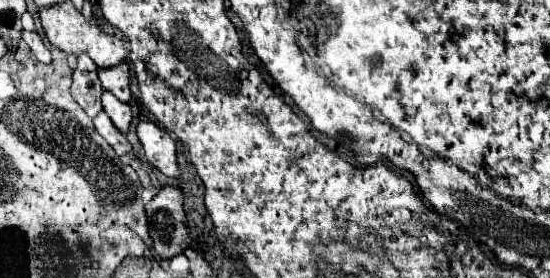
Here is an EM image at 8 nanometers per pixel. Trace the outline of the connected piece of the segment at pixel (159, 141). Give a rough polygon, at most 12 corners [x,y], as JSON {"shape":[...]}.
{"shape":[[143,120],[137,136],[149,164],[179,178],[177,150],[171,136]]}

